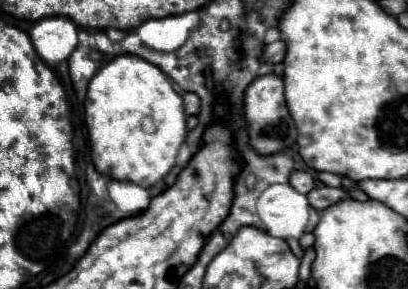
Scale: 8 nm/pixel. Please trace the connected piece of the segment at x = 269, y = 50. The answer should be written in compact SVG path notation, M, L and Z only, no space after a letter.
M281 40L267 44L261 52L261 62L265 62L265 64L279 64L279 62L283 62L283 58L285 58L285 44Z

